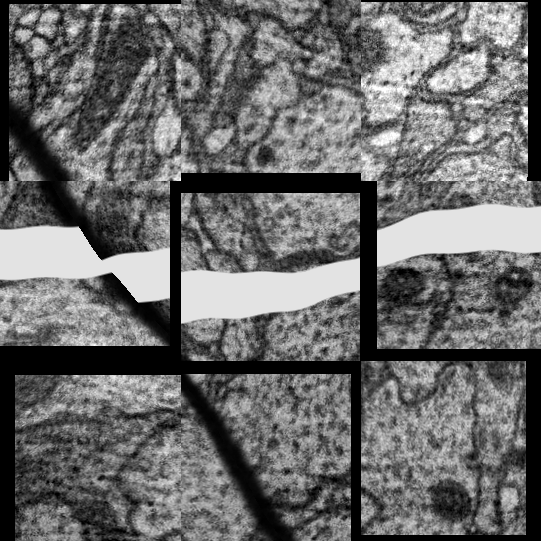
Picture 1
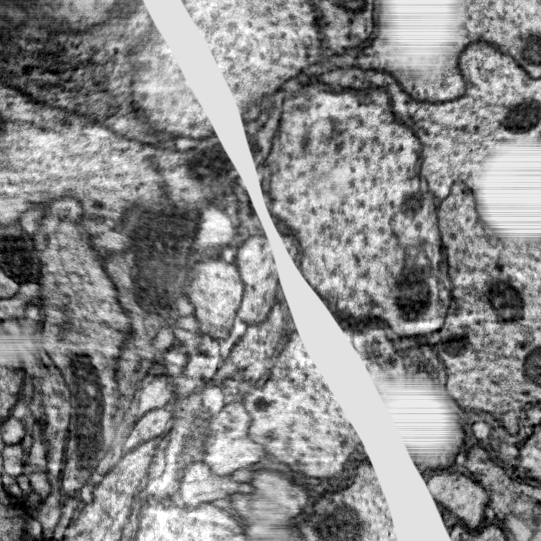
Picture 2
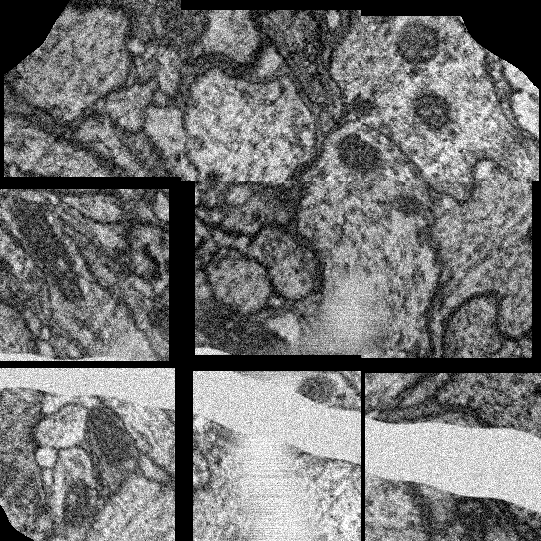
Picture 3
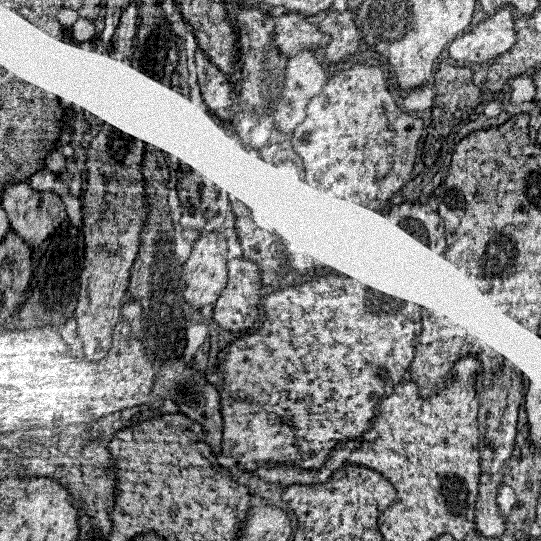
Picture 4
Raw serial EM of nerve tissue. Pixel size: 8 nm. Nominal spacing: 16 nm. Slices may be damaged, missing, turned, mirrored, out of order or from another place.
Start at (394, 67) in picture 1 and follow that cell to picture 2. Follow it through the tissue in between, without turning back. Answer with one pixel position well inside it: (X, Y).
(363, 525)

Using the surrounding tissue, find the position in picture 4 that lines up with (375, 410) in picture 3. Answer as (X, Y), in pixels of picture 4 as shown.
(232, 460)

